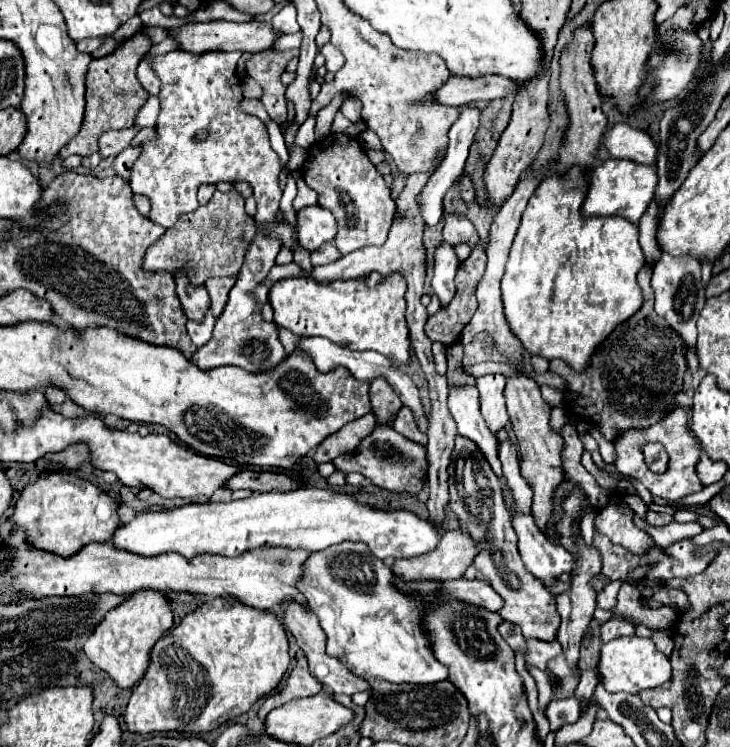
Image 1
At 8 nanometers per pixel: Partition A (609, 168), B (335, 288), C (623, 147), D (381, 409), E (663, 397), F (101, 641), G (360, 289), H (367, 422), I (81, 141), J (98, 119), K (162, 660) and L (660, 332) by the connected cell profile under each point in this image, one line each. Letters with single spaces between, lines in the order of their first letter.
A
B G
C
D
E L
F
H
I J
K

